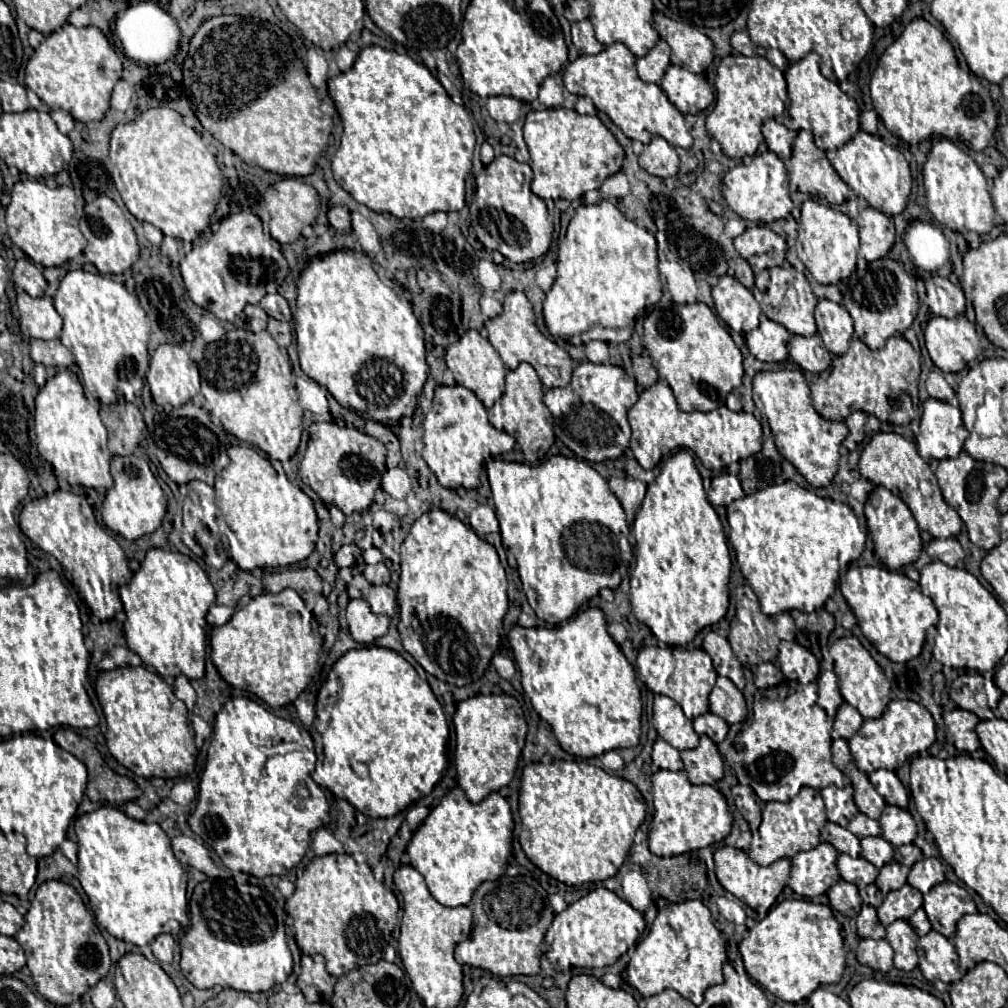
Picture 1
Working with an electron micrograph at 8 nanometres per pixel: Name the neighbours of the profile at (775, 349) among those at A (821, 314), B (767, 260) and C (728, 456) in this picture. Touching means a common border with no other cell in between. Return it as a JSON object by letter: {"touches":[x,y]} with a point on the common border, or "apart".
{"A":"apart","B":"apart","C":"apart"}

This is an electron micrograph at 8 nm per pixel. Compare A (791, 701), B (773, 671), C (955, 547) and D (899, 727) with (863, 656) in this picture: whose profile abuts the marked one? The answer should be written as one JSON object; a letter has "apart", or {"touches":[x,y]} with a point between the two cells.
{"A":"apart","B":"apart","C":"apart","D":{"touches":[881,714]}}

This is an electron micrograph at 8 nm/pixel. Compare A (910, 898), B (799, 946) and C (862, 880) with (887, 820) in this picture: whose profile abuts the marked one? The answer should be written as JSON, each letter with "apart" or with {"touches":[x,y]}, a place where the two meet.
{"A":"apart","B":"apart","C":"apart"}

